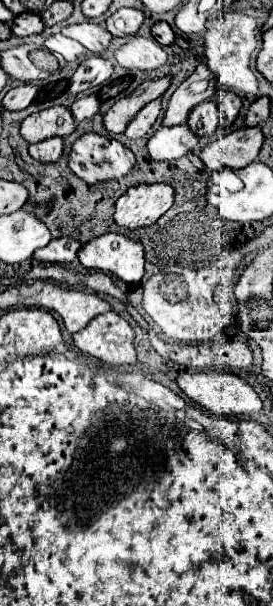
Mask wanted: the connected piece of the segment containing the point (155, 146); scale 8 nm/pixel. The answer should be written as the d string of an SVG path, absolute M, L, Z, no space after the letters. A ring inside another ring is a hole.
M187 124L181 126L161 126L147 142L153 160L177 160L197 146L199 138L191 132Z

